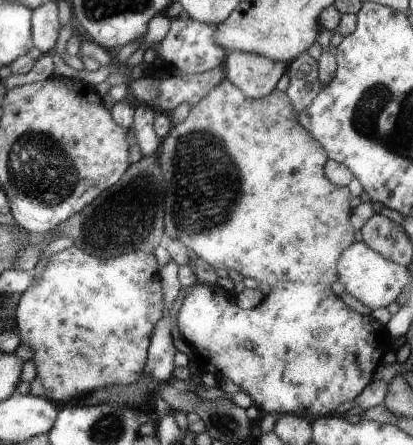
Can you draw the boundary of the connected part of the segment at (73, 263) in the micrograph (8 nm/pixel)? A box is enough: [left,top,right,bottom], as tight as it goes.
[16,246,165,404]

